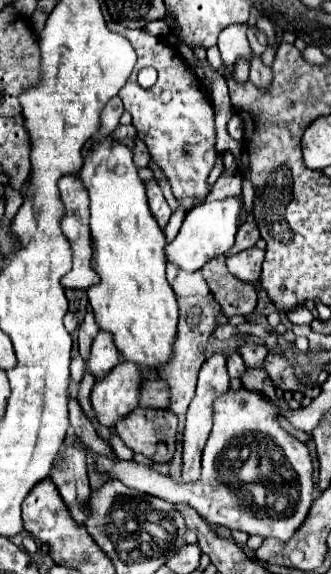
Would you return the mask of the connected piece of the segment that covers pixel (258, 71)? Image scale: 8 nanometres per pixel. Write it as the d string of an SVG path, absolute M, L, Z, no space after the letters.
M259 54L251 56L251 78L249 80L259 84L259 88L263 88L263 86L267 88L267 84L271 82L271 68L261 62Z

